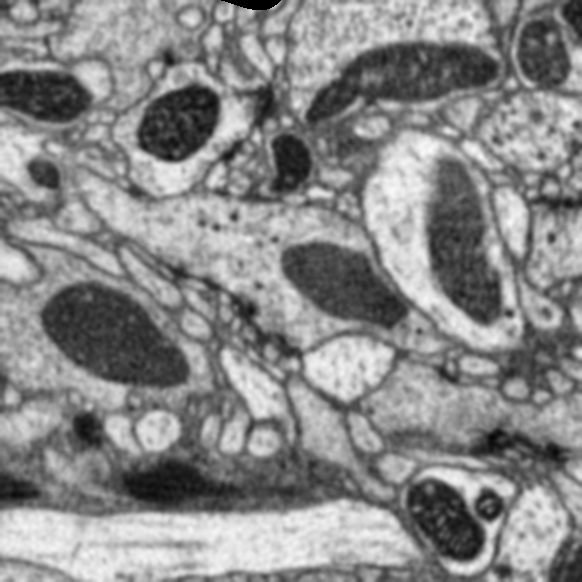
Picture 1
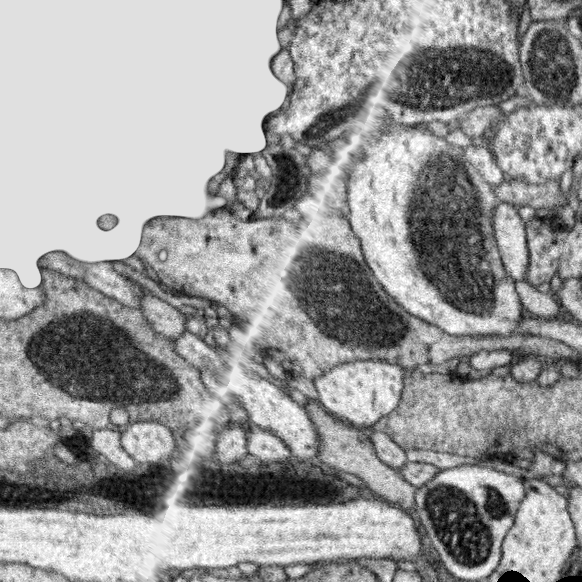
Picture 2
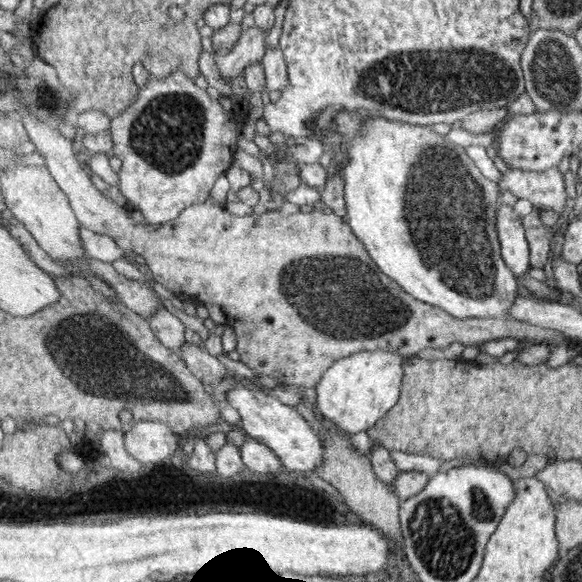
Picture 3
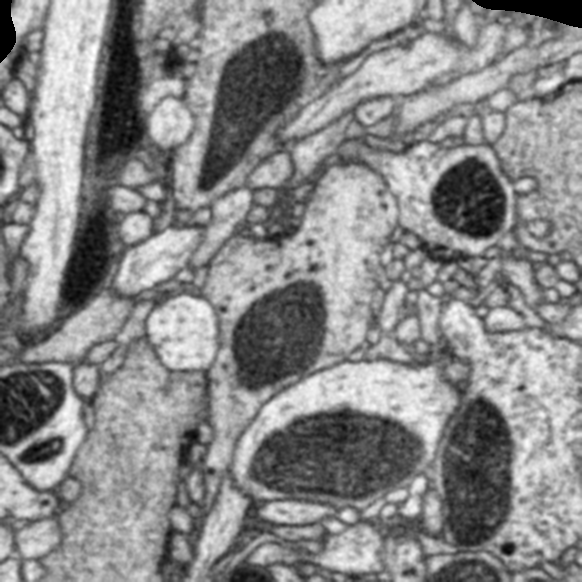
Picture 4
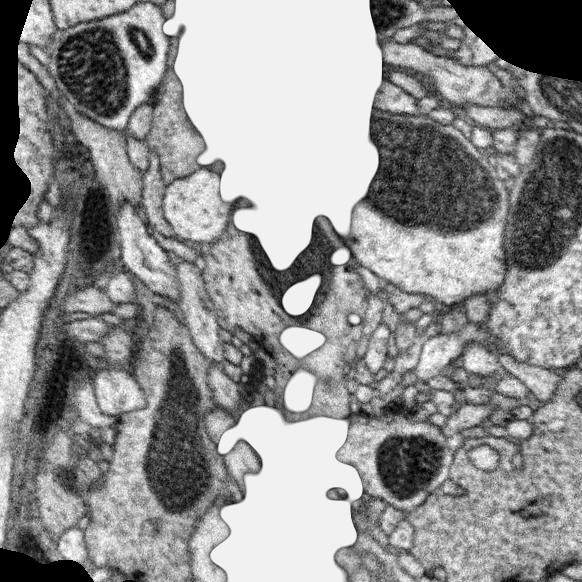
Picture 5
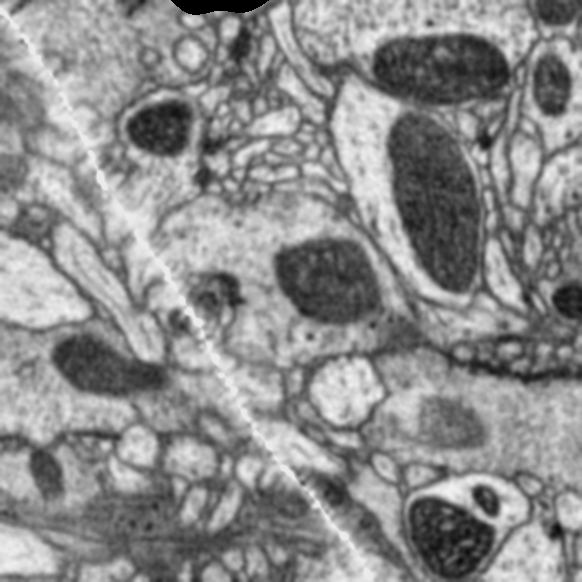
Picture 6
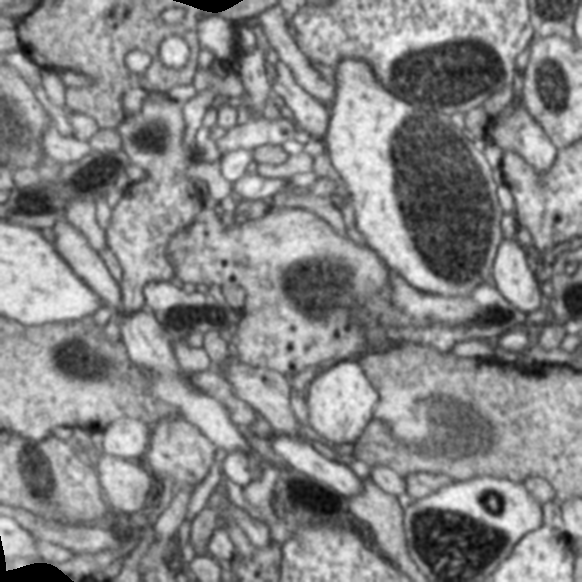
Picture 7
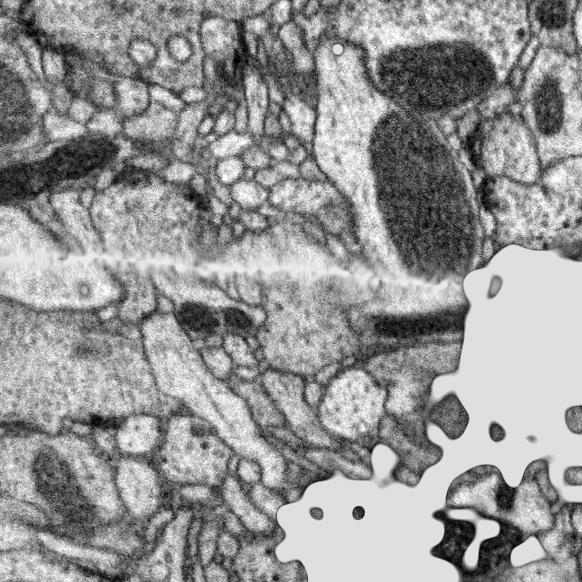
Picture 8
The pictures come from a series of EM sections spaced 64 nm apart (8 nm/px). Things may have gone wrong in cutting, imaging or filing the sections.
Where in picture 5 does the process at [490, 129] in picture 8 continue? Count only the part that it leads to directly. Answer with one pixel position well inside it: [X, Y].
[458, 84]

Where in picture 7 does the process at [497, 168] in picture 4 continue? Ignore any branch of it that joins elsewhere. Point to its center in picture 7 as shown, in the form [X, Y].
[141, 228]

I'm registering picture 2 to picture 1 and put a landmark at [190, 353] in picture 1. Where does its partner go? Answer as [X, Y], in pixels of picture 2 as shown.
[178, 369]

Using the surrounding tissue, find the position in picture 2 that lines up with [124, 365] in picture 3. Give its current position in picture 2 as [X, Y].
[115, 368]

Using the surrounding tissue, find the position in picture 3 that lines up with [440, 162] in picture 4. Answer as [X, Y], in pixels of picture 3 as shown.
[136, 172]

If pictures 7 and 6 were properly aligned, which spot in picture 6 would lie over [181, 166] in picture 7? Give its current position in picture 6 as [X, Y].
[185, 157]

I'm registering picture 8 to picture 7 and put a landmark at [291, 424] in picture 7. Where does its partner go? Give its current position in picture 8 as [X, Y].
[309, 424]

